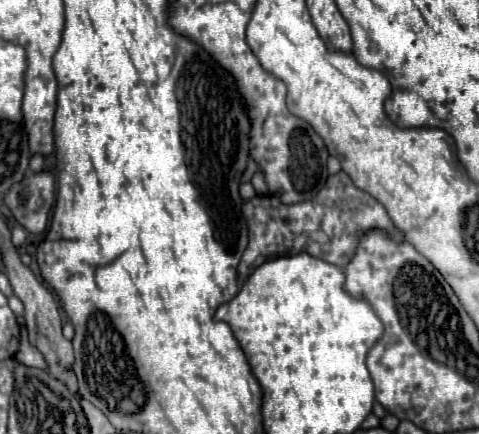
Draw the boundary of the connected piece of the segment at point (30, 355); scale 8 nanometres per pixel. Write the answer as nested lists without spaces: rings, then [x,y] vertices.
[[[22,340],[20,348],[18,348],[18,352],[16,352],[16,358],[18,358],[24,366],[48,370],[48,364],[44,362],[44,358],[42,358],[42,356],[36,356],[36,348],[34,348],[34,346],[26,346],[26,340]]]

